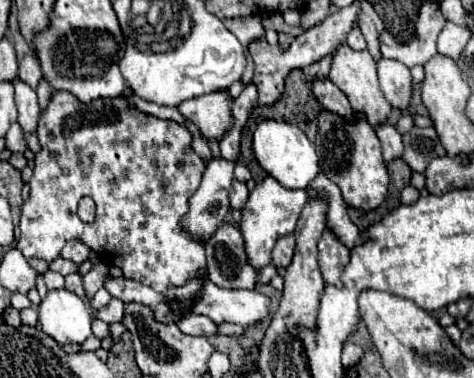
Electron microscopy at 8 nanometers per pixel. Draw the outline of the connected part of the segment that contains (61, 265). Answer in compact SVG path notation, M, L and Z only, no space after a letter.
M57 258L55 262L51 262L49 268L51 268L51 270L57 270L57 272L63 274L63 276L67 276L67 274L71 274L71 272L79 272L79 264L75 264L75 262L71 262L71 260L63 260L63 258Z

